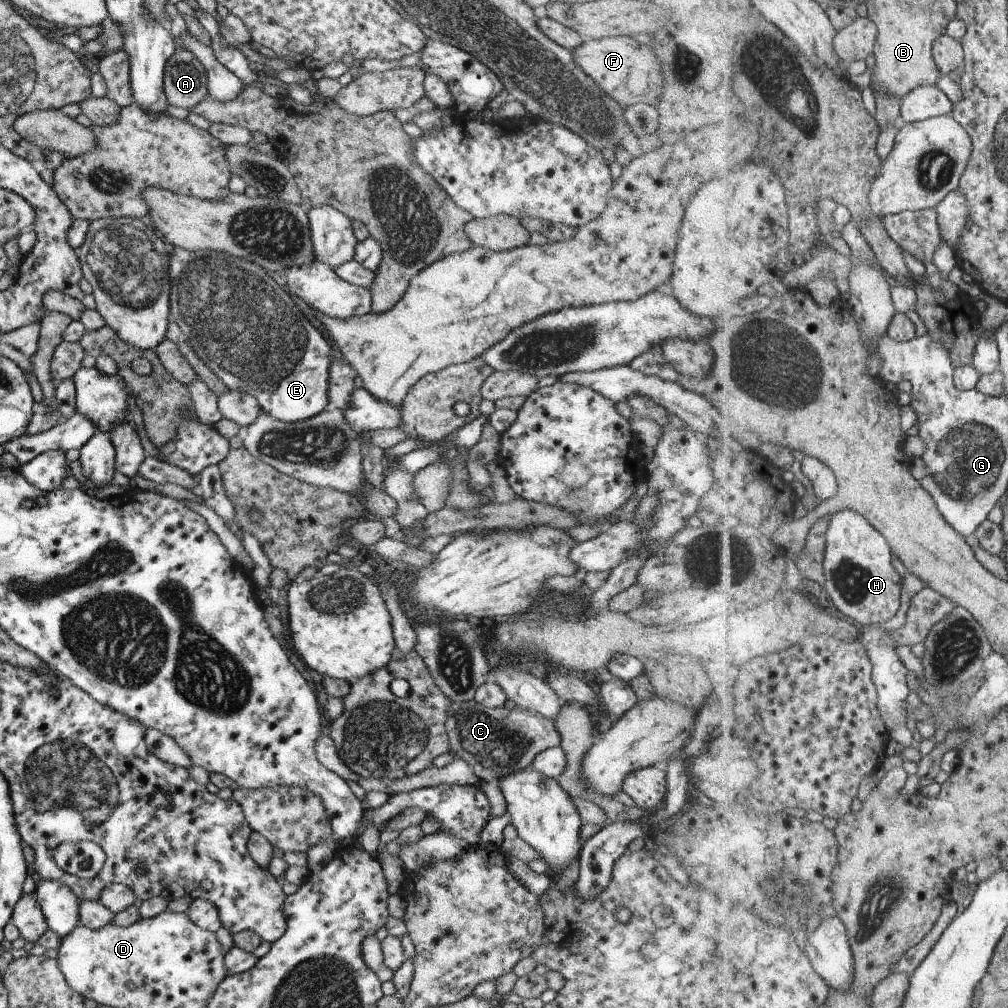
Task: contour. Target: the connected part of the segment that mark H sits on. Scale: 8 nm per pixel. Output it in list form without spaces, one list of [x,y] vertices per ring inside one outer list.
[[[841,510],[832,516],[828,531],[825,534],[827,551],[824,559],[825,585],[824,595],[829,596],[836,608],[859,623],[864,629],[870,626],[889,622],[897,616],[901,608],[901,590],[903,590],[903,578],[899,576],[897,568],[893,566],[892,546],[863,514],[857,510]]]

